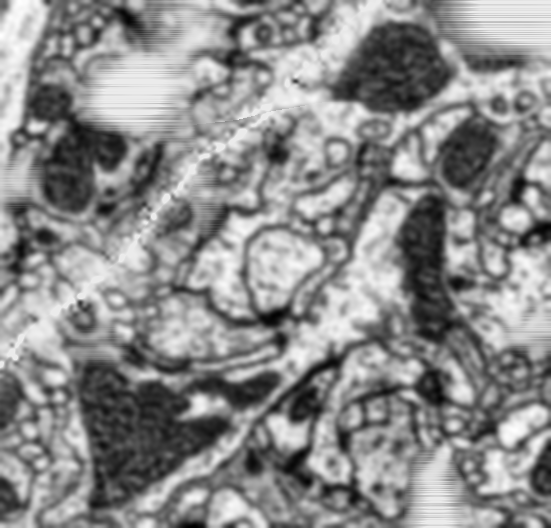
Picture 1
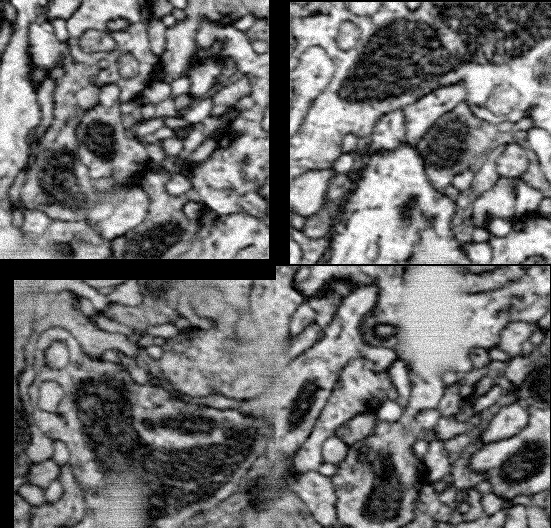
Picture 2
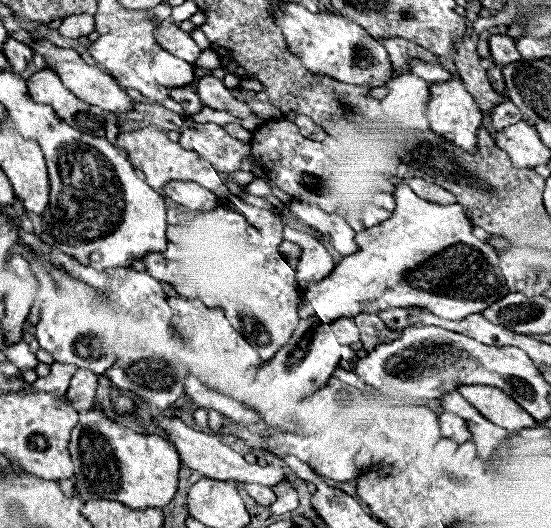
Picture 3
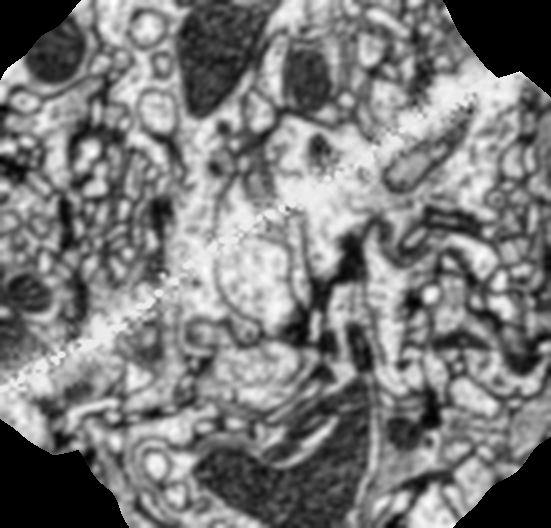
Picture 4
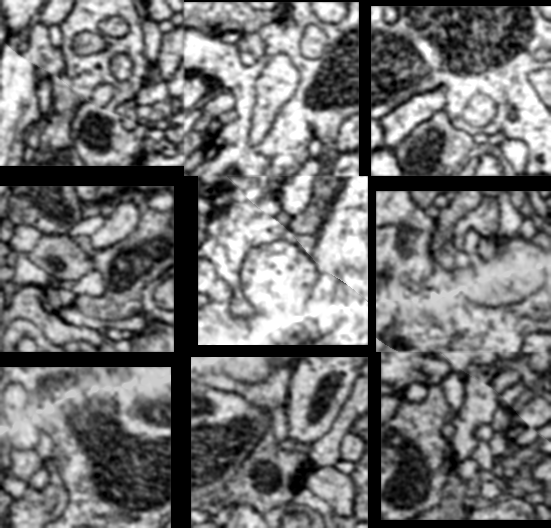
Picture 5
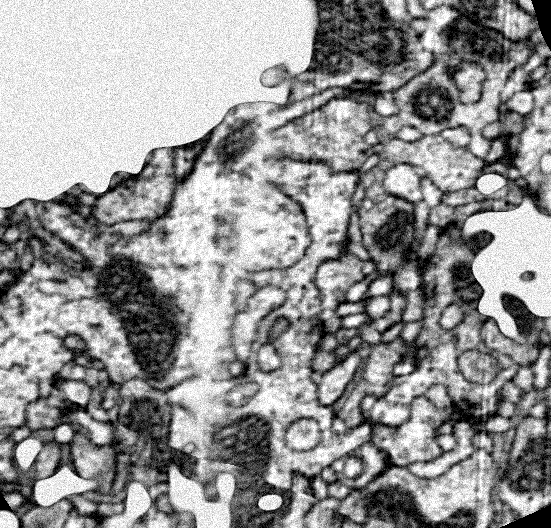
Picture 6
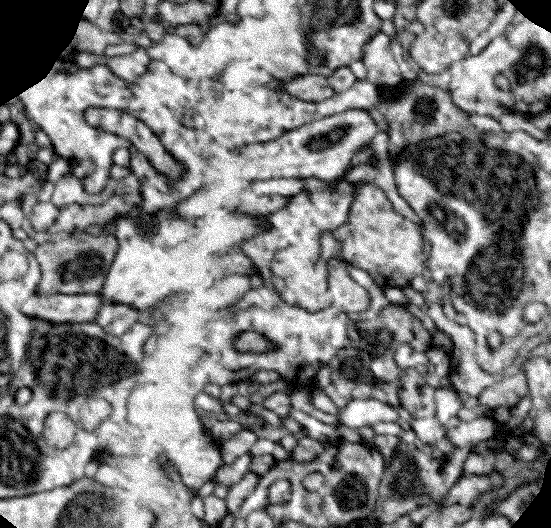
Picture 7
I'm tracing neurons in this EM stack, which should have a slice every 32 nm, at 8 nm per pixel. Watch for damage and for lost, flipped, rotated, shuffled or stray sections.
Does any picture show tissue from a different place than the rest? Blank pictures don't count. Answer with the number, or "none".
3

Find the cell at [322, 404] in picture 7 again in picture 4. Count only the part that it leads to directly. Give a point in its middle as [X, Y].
[120, 267]

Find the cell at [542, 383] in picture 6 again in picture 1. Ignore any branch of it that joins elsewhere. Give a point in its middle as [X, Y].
[51, 46]

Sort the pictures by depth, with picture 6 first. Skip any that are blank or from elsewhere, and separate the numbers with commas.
6, 1, 4, 2, 5, 7

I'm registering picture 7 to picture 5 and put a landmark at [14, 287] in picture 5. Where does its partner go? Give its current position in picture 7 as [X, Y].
[469, 398]

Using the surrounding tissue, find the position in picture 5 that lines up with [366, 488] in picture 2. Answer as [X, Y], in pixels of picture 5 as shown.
[393, 471]

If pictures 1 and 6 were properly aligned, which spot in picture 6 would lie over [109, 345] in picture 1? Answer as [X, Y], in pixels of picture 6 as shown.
[396, 89]

